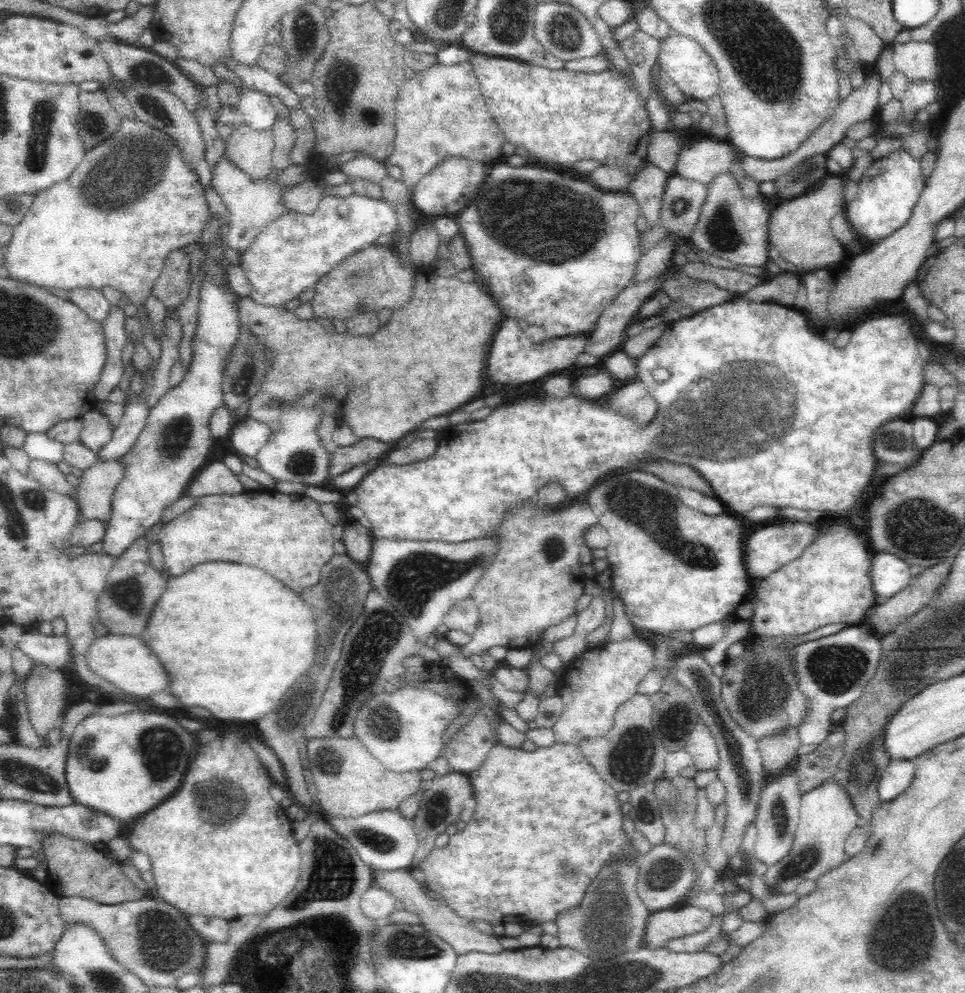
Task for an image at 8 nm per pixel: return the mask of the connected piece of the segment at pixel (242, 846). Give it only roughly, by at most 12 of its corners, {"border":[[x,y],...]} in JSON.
{"border":[[242,732],[139,816],[155,894],[267,917],[299,843]]}

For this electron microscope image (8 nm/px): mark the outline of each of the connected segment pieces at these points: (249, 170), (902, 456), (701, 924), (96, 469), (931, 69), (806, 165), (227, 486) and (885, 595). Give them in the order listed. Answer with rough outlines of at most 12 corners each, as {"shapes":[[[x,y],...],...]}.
{"shapes":[[[244,124],[224,156],[254,180],[270,174],[274,135]],[[912,421],[884,422],[873,434],[878,462],[921,458]],[[690,904],[651,913],[644,945],[707,930],[714,913]],[[119,460],[100,462],[77,486],[79,518],[107,522],[117,484]],[[918,38],[892,43],[895,70],[936,80],[936,46]],[[826,154],[804,158],[774,180],[771,207],[817,187],[830,173]],[[212,462],[197,472],[186,494],[246,493],[224,462]],[[890,552],[871,558],[875,602],[882,604],[913,578],[904,560]]]}

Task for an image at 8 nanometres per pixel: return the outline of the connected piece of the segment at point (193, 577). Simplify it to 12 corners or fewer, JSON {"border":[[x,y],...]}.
{"border":[[252,566],[169,577],[140,637],[186,709],[250,722],[312,666],[312,607]]}

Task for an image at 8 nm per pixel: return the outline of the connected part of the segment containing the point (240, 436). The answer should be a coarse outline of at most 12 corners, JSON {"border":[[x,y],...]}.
{"border":[[260,420],[239,421],[229,440],[236,454],[255,458],[273,431]]}

